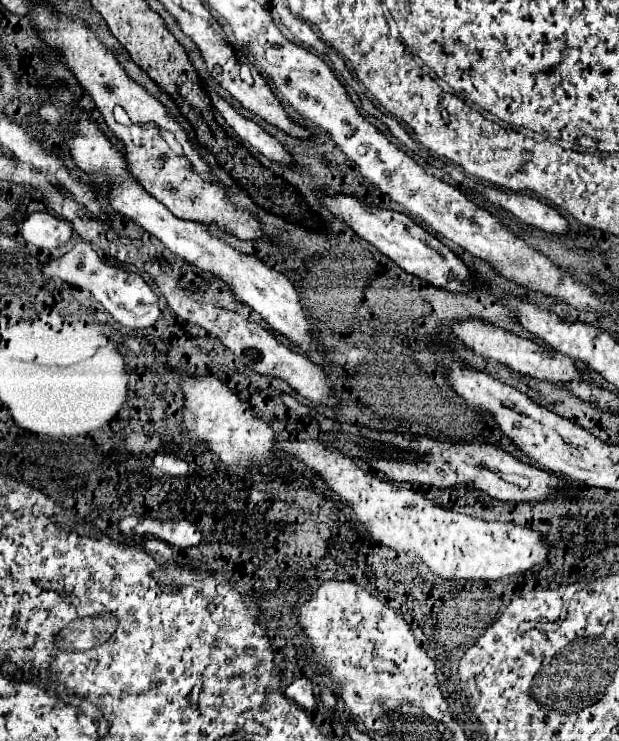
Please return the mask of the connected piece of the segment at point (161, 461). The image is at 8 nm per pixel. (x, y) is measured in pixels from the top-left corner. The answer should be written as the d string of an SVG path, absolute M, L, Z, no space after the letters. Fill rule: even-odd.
M156 455L154 457L154 465L166 473L166 475L172 475L172 477L182 477L188 473L188 463L184 459L178 459L178 457L166 457L166 455Z

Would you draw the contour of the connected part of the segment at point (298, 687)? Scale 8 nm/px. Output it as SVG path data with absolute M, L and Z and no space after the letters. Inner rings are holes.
M296 679L288 685L288 697L298 703L300 707L308 709L308 711L316 711L318 709L318 703L314 699L314 693L312 693L312 683L308 679Z

